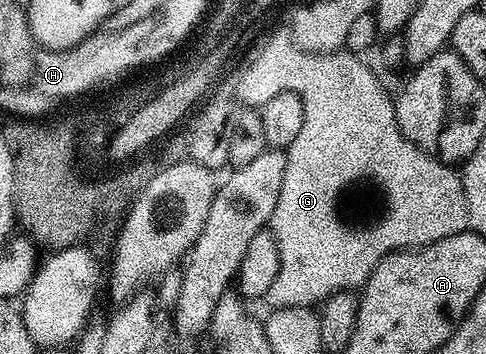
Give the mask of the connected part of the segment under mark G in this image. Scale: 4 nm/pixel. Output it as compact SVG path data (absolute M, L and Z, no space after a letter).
M289 31L278 32L258 53L254 61L247 66L239 78L242 88L250 88L254 80L262 80L266 90L285 90L300 94L300 102L304 102L304 122L300 125L300 135L285 149L286 165L284 166L284 186L280 186L280 198L276 202L276 210L272 214L269 227L272 229L278 249L280 250L280 270L265 296L265 303L270 303L271 309L276 308L308 308L324 302L332 294L347 290L361 289L372 274L372 270L390 252L407 248L424 248L432 242L440 242L452 234L460 234L468 228L468 210L464 198L464 186L461 175L451 165L443 164L435 156L429 156L423 148L418 148L400 130L396 122L396 110L392 96L386 93L384 85L378 81L378 76L365 64L361 55L349 50L337 52L306 52L294 43Z

